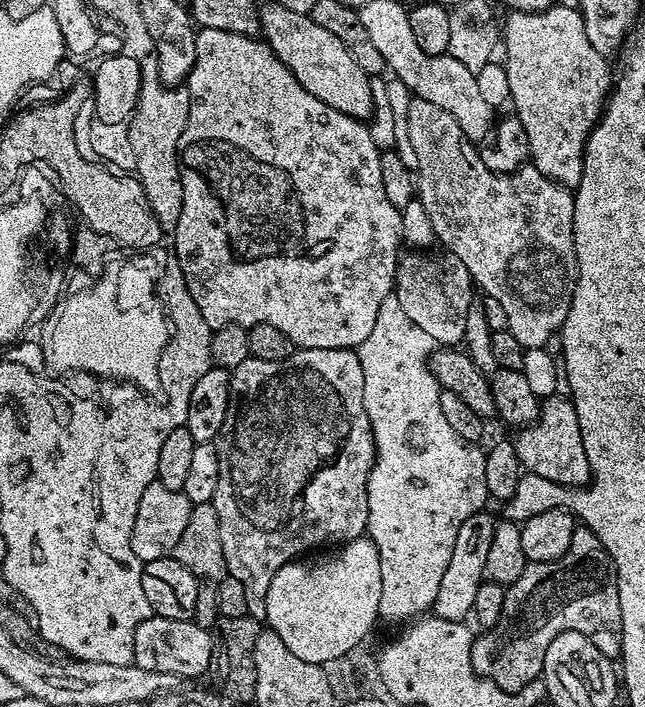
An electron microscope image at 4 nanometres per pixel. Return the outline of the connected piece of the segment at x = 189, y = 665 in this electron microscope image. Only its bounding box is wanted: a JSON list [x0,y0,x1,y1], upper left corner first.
[134,615,214,678]

